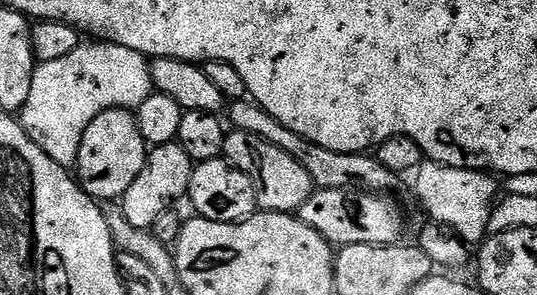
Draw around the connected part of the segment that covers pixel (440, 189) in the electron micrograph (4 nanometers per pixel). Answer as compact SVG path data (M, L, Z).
M424 160L413 178L417 197L432 222L453 230L468 246L475 247L485 241L488 221L499 195L498 180L490 172L455 169Z

